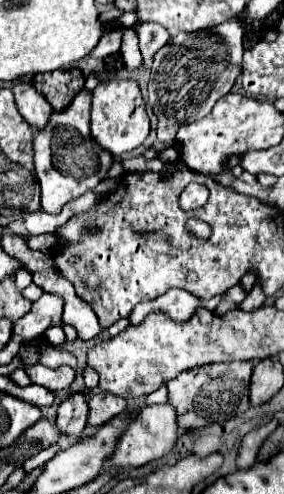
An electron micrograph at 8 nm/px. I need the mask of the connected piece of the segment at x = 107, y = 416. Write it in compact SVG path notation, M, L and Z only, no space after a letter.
M95 392L89 398L89 424L103 426L109 420L127 412L127 402L121 396L113 396L109 392Z

